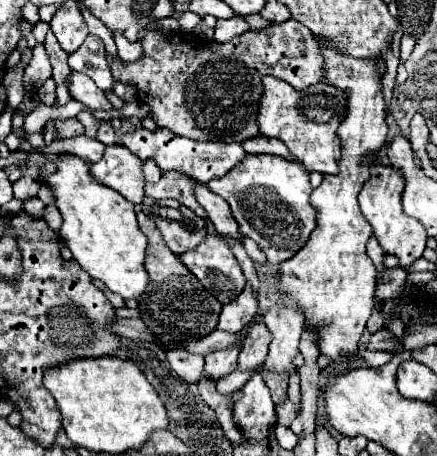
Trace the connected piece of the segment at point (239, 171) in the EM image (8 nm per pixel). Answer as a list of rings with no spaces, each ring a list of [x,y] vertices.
[[[247,155],[227,175],[211,179],[205,187],[229,203],[241,233],[251,237],[273,265],[291,259],[315,227],[315,211],[309,205],[313,187],[301,163],[277,155]]]

